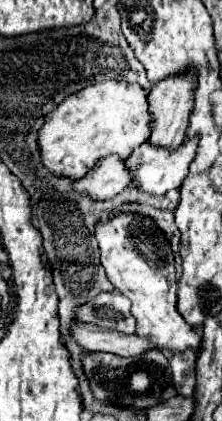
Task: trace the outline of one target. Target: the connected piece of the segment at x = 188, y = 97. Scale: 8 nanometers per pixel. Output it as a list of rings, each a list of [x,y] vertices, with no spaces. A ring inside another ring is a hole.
[[[191,75],[169,77],[157,83],[149,93],[149,113],[151,113],[151,137],[149,143],[161,145],[167,149],[177,149],[185,139],[185,129],[189,123],[189,111],[193,109],[193,87],[195,79]]]

